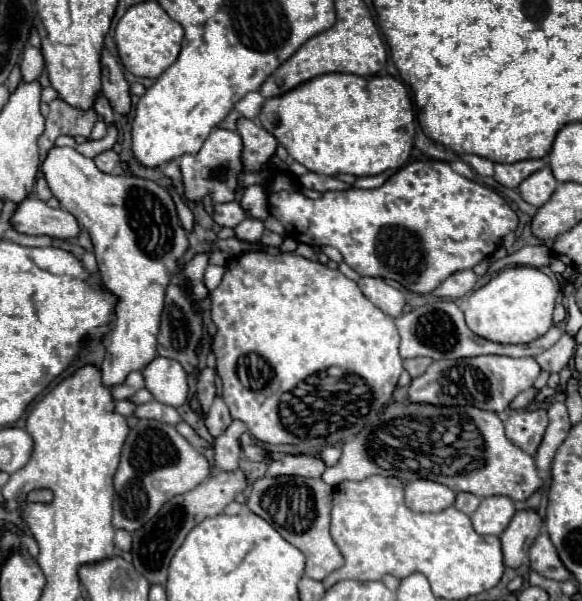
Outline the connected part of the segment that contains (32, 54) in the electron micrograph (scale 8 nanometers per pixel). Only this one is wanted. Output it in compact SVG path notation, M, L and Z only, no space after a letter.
M28 46L22 54L22 60L20 60L20 72L22 72L22 82L34 82L40 78L44 70L44 58L42 58L42 52L38 48L32 48Z

